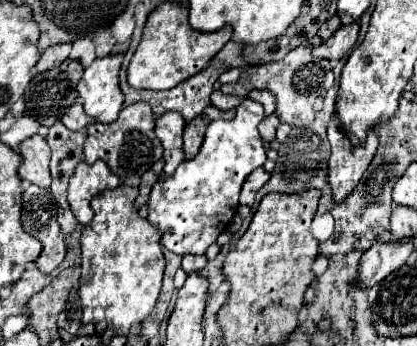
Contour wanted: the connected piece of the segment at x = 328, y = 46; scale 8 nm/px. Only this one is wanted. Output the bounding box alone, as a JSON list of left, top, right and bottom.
[317,22,359,60]

